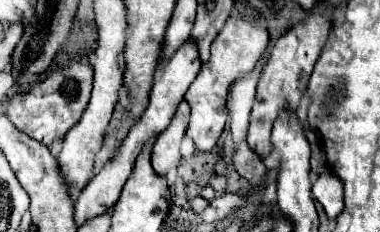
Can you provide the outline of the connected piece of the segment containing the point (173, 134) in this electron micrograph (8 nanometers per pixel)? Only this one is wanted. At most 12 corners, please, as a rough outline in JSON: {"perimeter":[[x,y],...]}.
{"perimeter":[[182,101],[156,137],[150,161],[158,175],[180,165],[190,107]]}

